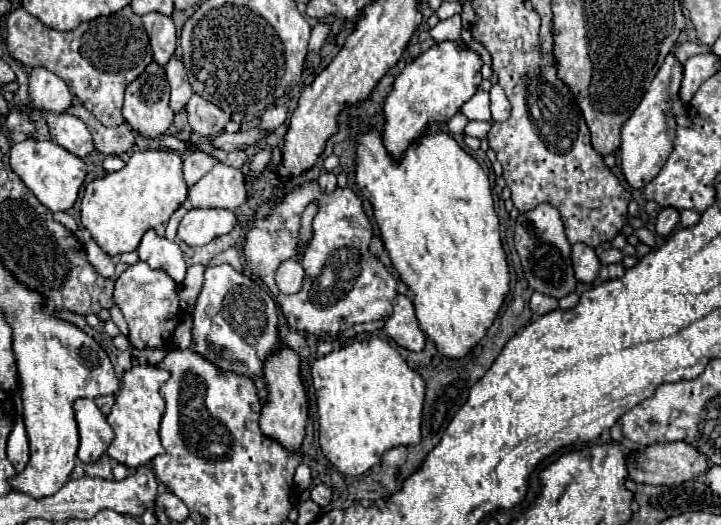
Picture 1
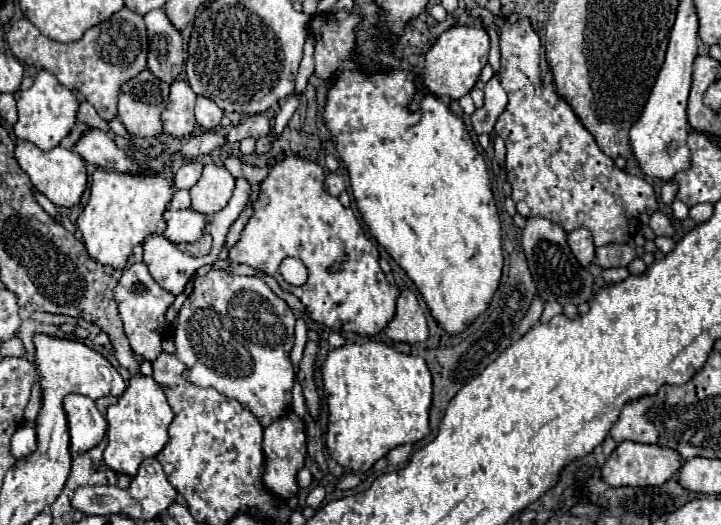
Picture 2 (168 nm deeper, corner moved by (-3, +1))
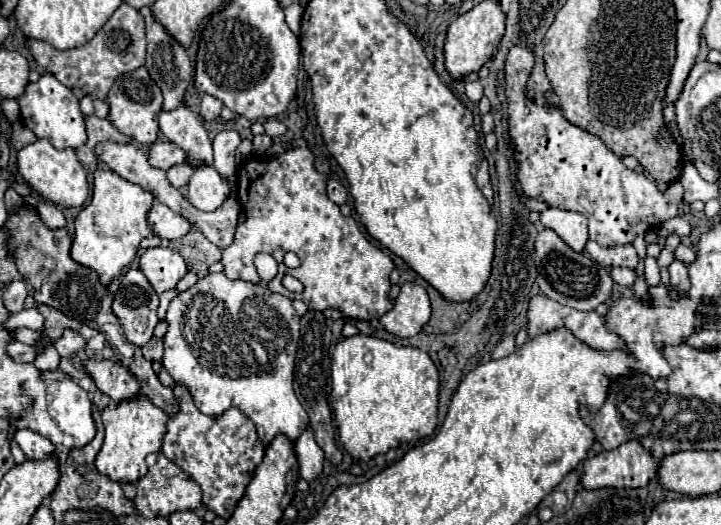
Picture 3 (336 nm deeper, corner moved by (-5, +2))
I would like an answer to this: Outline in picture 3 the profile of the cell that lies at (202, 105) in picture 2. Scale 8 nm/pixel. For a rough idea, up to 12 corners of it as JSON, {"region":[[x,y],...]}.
{"region":[[205,94],[199,106],[203,120],[219,118],[223,102]]}

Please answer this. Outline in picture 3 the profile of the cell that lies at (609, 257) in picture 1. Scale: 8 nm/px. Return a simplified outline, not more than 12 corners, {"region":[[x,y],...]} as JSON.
{"region":[[587,242],[587,252],[605,268],[639,264],[631,244],[599,246]]}

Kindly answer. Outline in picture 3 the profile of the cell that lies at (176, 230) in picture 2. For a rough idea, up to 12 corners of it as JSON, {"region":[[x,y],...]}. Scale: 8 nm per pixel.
{"region":[[161,202],[153,204],[149,224],[161,240],[179,240],[191,228],[187,218]]}

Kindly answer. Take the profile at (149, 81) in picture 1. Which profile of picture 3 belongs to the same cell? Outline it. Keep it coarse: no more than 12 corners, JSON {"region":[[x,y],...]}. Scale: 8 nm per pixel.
{"region":[[141,66],[115,80],[113,126],[153,144],[163,94]]}

